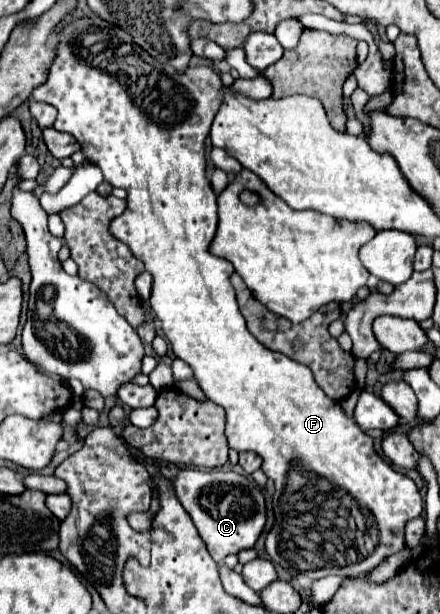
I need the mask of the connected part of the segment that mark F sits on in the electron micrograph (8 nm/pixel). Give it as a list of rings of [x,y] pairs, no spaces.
[[[96,16],[94,18],[82,18],[82,20],[76,20],[76,22],[68,24],[68,26],[64,26],[62,40],[60,40],[56,52],[58,52],[58,56],[56,56],[52,68],[50,68],[48,82],[38,86],[32,92],[32,98],[36,102],[52,104],[58,110],[58,118],[54,122],[54,128],[58,132],[72,134],[78,140],[86,160],[96,164],[102,170],[104,180],[110,182],[112,186],[124,188],[128,192],[128,196],[126,196],[126,210],[118,218],[114,218],[110,222],[110,234],[116,240],[124,242],[132,250],[132,254],[138,260],[144,262],[146,272],[152,274],[154,282],[152,282],[152,294],[150,294],[150,308],[154,312],[154,318],[160,322],[166,338],[170,340],[176,358],[180,358],[186,364],[190,364],[190,368],[194,372],[194,378],[200,384],[200,388],[206,394],[206,398],[216,402],[216,404],[220,404],[226,410],[226,438],[228,438],[228,446],[234,448],[236,452],[244,452],[244,450],[256,452],[262,458],[264,474],[276,482],[276,492],[272,496],[274,526],[266,534],[266,544],[264,544],[266,554],[270,556],[270,560],[274,564],[282,566],[290,576],[298,576],[298,572],[300,572],[302,576],[308,576],[310,580],[318,580],[318,578],[324,578],[324,576],[330,576],[330,574],[340,574],[340,576],[354,578],[358,574],[370,572],[386,556],[396,554],[396,552],[400,552],[404,548],[404,526],[412,518],[412,514],[416,514],[416,518],[422,514],[424,502],[422,502],[422,496],[420,496],[414,480],[408,478],[402,472],[396,472],[388,462],[384,462],[376,454],[376,450],[372,446],[372,438],[366,432],[362,432],[360,426],[354,420],[346,418],[346,414],[340,408],[340,402],[334,402],[332,398],[328,398],[318,388],[318,384],[314,382],[310,370],[304,364],[298,364],[298,362],[290,360],[284,354],[268,350],[266,346],[262,346],[248,332],[244,316],[238,310],[234,288],[230,284],[230,274],[234,272],[234,268],[232,268],[232,264],[228,260],[212,256],[210,250],[208,250],[208,246],[210,246],[210,242],[214,238],[214,232],[216,232],[218,218],[216,218],[216,194],[214,194],[214,190],[210,186],[210,180],[206,178],[206,148],[204,148],[204,142],[206,142],[206,138],[210,134],[210,124],[212,124],[212,120],[214,120],[214,116],[218,112],[222,90],[224,90],[224,84],[222,84],[218,72],[214,72],[208,66],[196,66],[196,68],[188,66],[186,72],[180,74],[172,66],[160,64],[158,60],[154,60],[146,50],[142,50],[132,40],[132,36],[128,32],[124,32],[118,26],[108,24],[108,22],[104,22],[104,20],[96,18]]]

